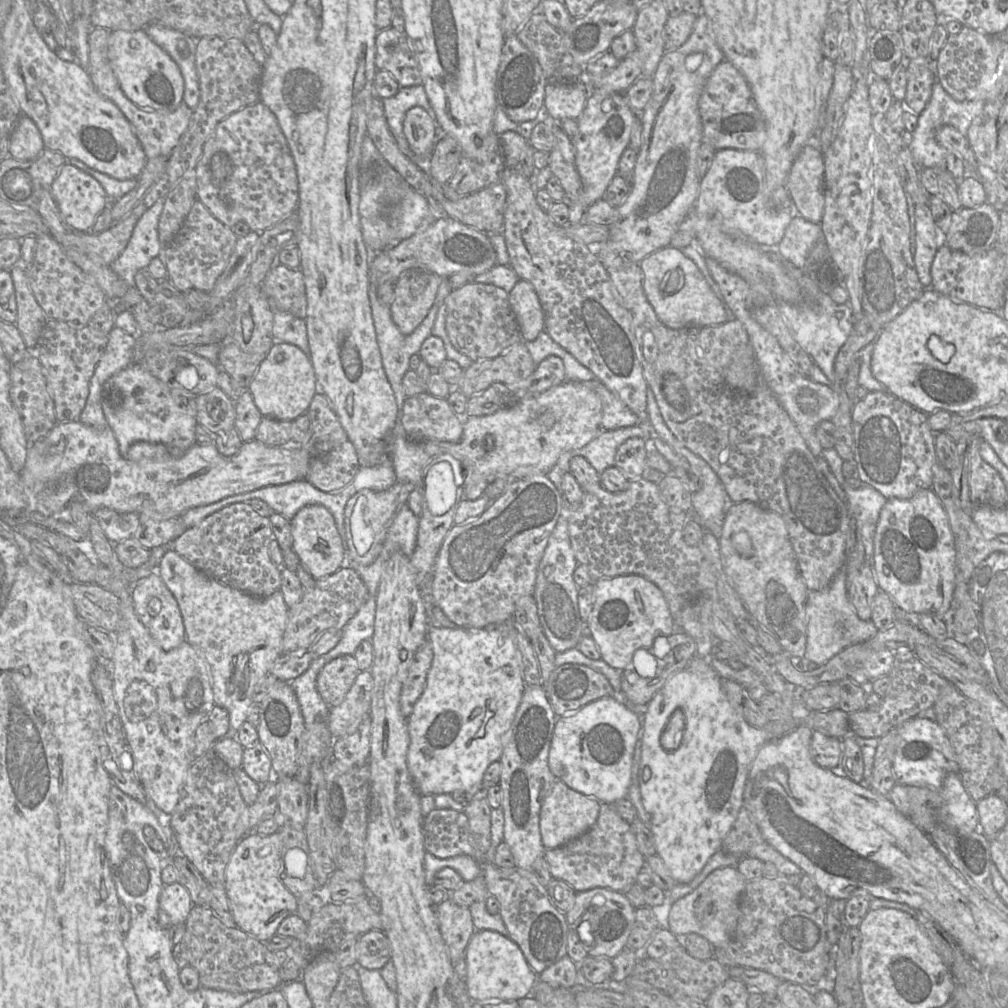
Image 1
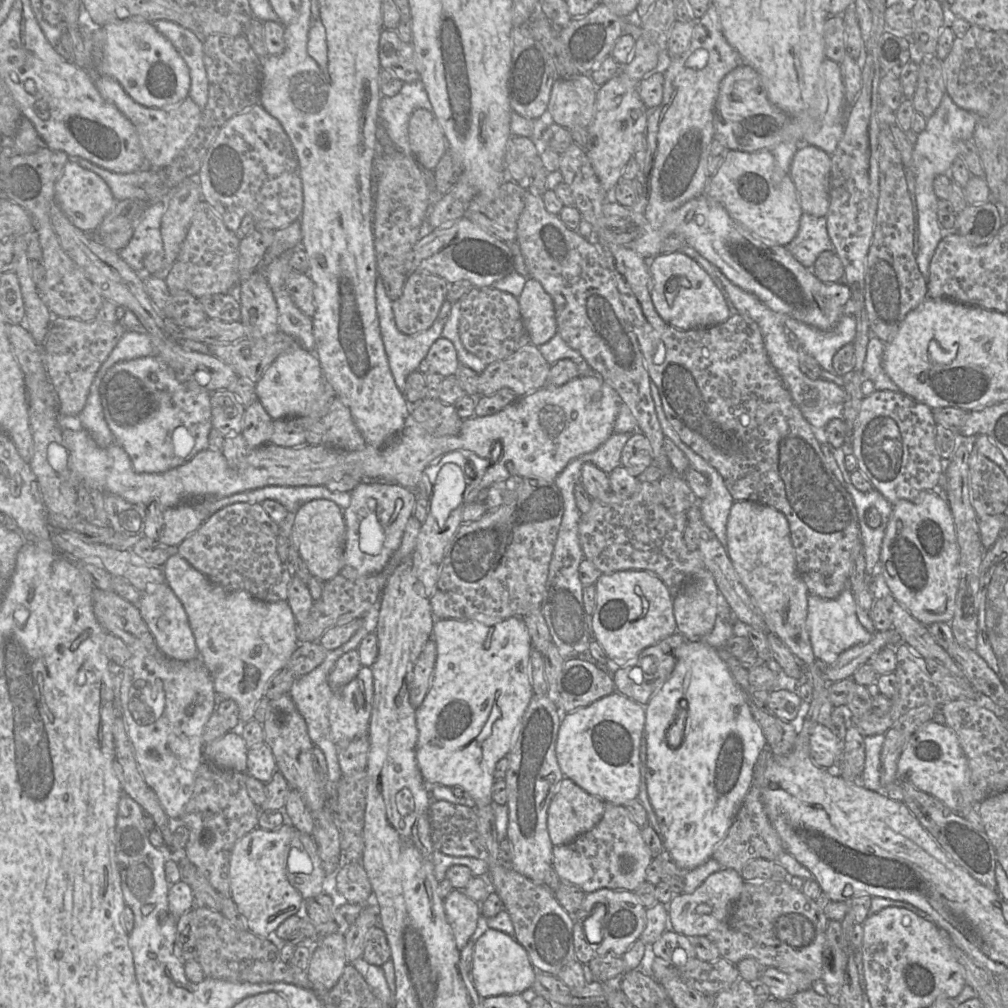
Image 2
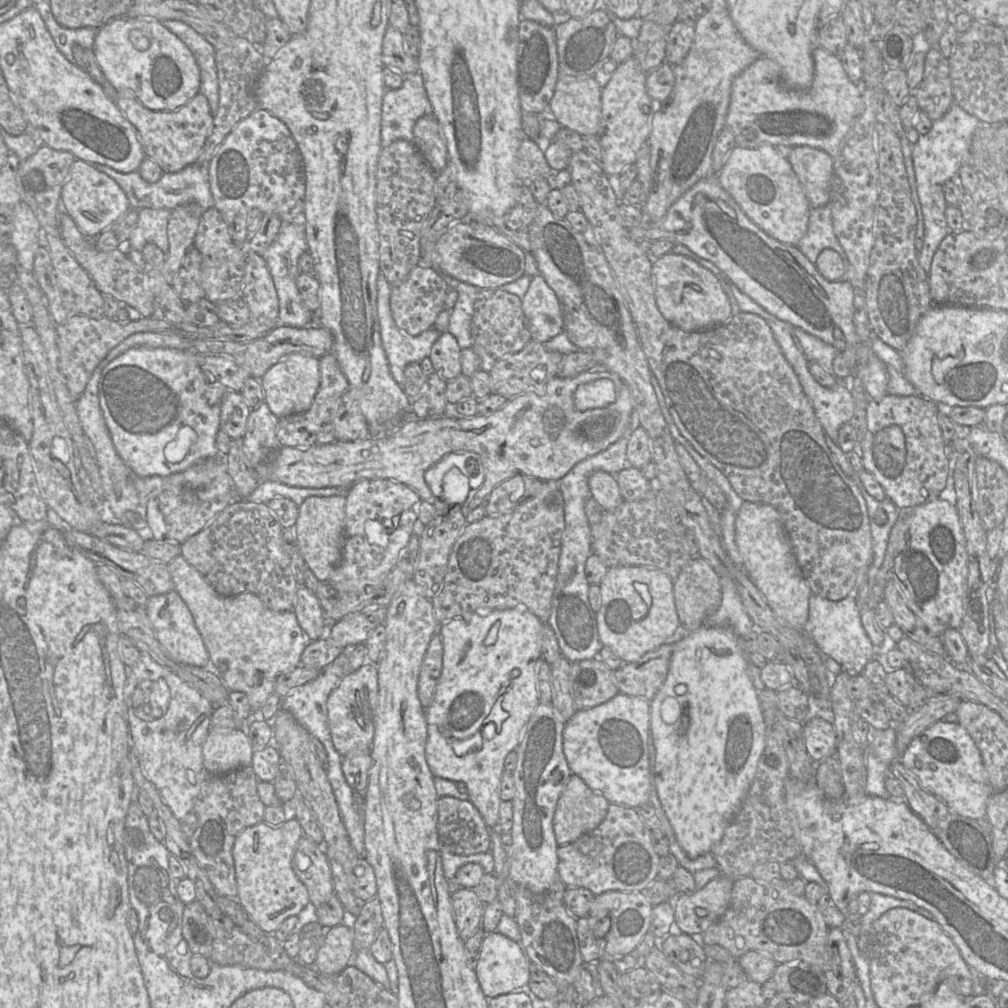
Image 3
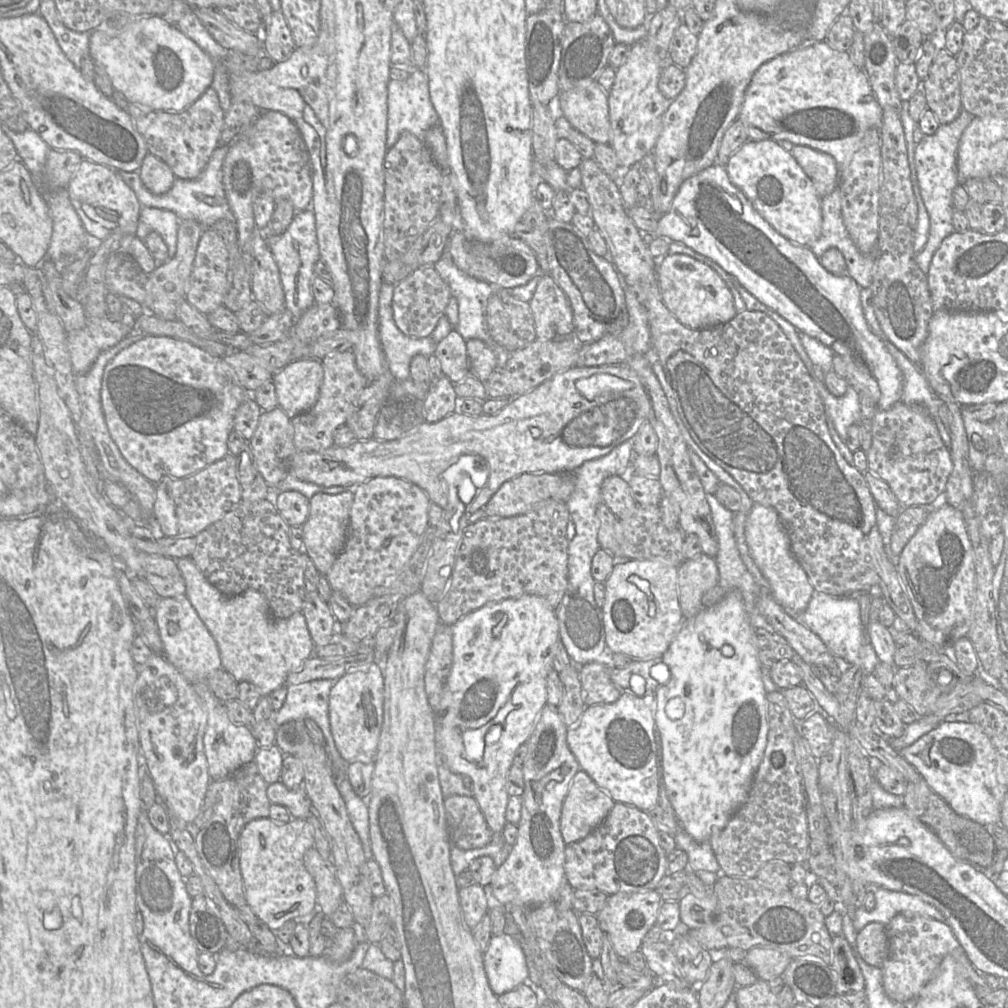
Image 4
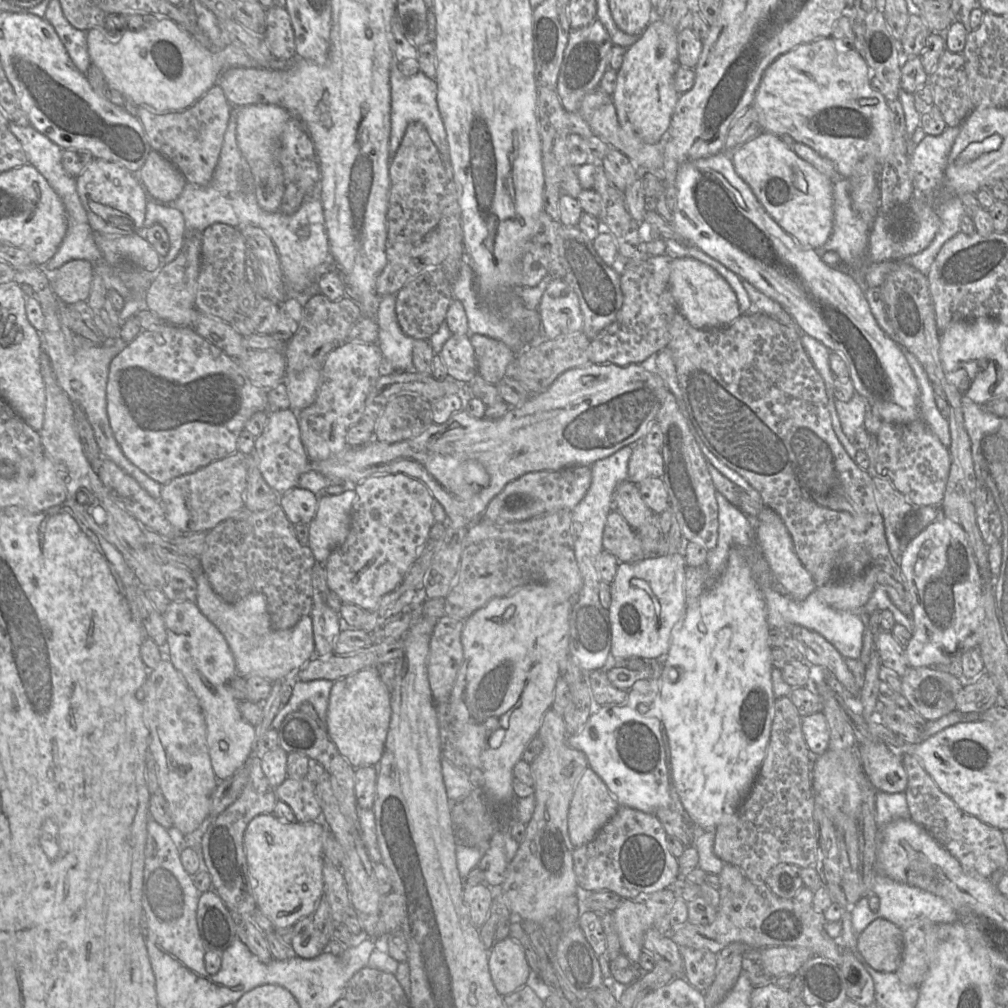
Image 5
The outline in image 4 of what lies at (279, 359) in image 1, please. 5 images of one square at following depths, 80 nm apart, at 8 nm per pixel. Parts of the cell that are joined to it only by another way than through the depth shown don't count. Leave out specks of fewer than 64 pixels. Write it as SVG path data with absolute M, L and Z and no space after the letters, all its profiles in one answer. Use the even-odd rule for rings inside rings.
M294 360L275 372L272 377L278 407L290 418L310 410L317 401L323 380L320 360Z

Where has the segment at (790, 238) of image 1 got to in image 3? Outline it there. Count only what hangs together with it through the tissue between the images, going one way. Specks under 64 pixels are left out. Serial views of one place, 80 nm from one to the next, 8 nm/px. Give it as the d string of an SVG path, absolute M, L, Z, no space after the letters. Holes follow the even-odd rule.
M830 202L810 209L807 232L796 246L813 264L822 250L833 249L841 256L845 273L848 271L850 263L833 230Z

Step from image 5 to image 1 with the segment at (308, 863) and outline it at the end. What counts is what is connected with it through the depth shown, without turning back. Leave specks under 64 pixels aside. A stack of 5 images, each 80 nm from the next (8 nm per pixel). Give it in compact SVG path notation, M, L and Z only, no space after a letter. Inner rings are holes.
M252 831L239 840L225 868L224 888L236 926L259 941L275 935L280 923L287 916L296 914L297 897L281 880L281 841L278 832L263 836Z

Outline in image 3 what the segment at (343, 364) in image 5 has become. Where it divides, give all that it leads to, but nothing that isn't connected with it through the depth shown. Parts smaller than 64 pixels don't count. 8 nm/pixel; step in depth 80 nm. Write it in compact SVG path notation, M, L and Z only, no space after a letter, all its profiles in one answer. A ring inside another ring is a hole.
M328 353L320 358L320 377L320 386L311 407L303 413L279 419L276 426L276 437L280 446L305 448L316 445L318 432L324 425L332 422L343 396L350 389L349 382L333 353Z

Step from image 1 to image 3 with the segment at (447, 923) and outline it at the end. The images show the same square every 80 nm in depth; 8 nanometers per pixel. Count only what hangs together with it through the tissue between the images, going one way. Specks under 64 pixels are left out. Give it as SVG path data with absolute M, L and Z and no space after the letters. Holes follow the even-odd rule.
M461 888L450 896L454 921L462 940L467 941L481 928L485 904L473 889Z

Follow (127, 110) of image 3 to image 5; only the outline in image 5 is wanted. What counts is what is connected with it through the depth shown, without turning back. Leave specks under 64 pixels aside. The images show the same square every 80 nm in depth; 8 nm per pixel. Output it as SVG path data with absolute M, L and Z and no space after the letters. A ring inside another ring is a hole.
M219 84L214 85L194 105L182 112L153 114L139 107L140 121L152 150L166 157L185 177L187 183L206 186L217 165L232 105Z

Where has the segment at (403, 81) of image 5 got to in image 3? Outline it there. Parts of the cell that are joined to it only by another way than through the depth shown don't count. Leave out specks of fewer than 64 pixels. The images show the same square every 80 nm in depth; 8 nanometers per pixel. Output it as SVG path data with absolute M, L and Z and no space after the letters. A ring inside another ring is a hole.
M420 72L404 77L399 89L386 90L382 100L381 146L397 140L414 141L413 127L425 115L433 114Z

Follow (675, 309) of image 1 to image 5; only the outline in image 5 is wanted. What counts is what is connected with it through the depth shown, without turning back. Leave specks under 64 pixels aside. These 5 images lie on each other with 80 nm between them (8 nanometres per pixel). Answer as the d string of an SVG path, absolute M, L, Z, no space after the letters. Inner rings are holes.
M675 258L671 263L670 289L679 313L696 329L727 326L740 315L735 292L712 267L694 258Z

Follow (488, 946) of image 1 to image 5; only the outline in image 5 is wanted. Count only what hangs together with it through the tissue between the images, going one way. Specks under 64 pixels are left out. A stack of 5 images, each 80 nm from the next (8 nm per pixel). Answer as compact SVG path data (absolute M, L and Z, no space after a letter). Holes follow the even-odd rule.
M510 936L495 941L488 964L494 986L502 996L526 985L531 971L523 947Z

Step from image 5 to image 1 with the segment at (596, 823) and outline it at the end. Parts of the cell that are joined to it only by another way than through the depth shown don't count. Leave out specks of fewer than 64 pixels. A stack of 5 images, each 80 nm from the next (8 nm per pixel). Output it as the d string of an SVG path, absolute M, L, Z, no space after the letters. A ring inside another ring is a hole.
M556 780L543 799L540 809L539 828L545 850L563 846L586 833L596 823L599 810L598 800L587 797Z

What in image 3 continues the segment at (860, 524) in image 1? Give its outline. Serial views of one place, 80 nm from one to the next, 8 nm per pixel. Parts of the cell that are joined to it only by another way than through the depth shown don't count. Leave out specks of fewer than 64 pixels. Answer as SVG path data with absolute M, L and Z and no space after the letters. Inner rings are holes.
M861 487L861 491L868 509L873 541L874 556L867 573L868 585L871 589L875 583L880 567L884 562L889 534L898 518L898 508L888 498L878 501L876 498L869 495L863 487Z

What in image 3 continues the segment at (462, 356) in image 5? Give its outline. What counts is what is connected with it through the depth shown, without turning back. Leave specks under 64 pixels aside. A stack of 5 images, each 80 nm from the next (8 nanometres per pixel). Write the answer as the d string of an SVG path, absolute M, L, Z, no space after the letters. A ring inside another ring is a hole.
M449 332L441 333L432 345L429 359L435 372L446 381L462 374L461 351L456 338Z

